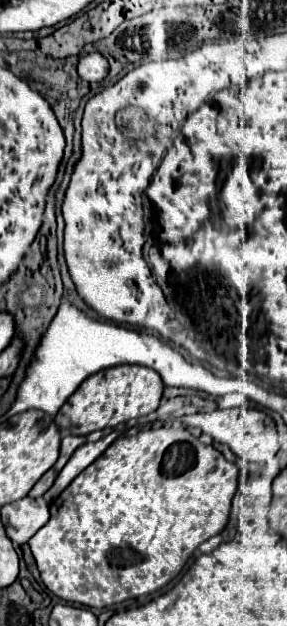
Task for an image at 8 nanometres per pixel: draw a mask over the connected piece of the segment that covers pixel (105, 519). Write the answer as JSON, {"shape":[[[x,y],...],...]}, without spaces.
{"shape":[[[159,427],[159,429],[141,431],[141,433],[133,435],[133,437],[121,437],[117,441],[113,441],[111,447],[95,463],[91,463],[83,473],[79,473],[71,481],[71,485],[57,499],[51,501],[51,505],[49,505],[51,507],[51,519],[29,539],[29,547],[31,547],[31,553],[35,557],[37,569],[41,573],[41,581],[57,597],[61,597],[65,601],[71,601],[71,603],[79,603],[83,607],[97,607],[97,609],[111,607],[111,605],[123,603],[127,599],[149,595],[149,593],[155,593],[157,589],[163,589],[167,583],[171,583],[181,573],[187,559],[193,555],[193,551],[203,541],[207,541],[209,537],[223,531],[223,527],[229,521],[231,501],[233,501],[235,491],[237,491],[237,479],[239,479],[239,467],[233,461],[227,461],[223,457],[223,453],[217,451],[213,445],[201,443],[187,429]]]}

